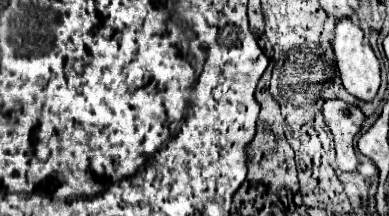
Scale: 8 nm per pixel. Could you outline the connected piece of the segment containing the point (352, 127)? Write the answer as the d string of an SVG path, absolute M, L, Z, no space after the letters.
M334 98L322 102L322 116L324 116L324 124L334 136L338 168L344 172L354 172L354 168L358 166L354 142L366 120L364 112L356 106L348 106L346 102Z

